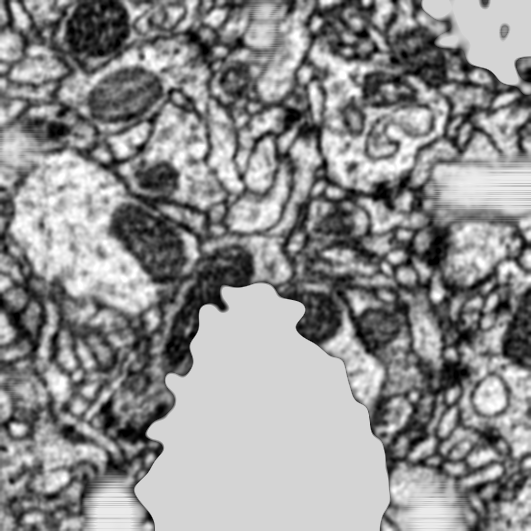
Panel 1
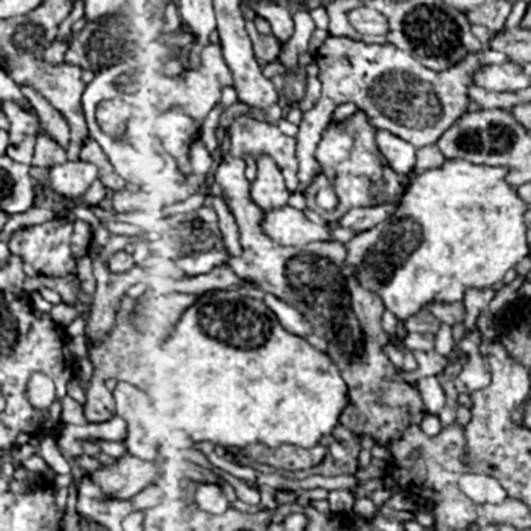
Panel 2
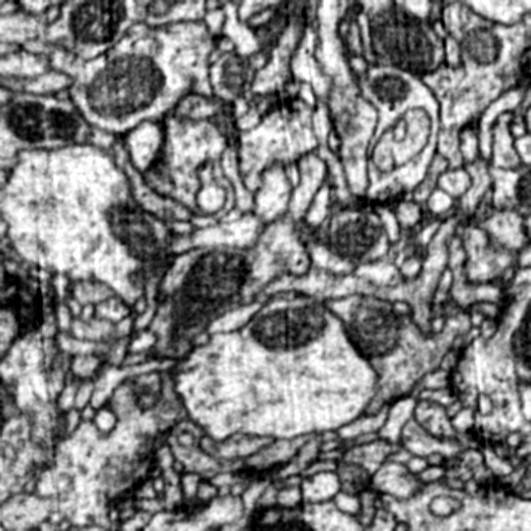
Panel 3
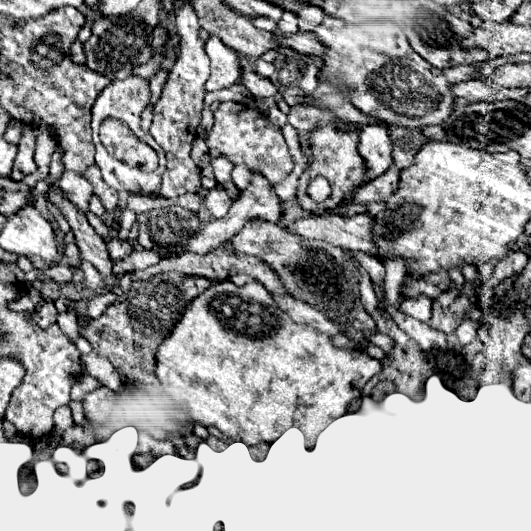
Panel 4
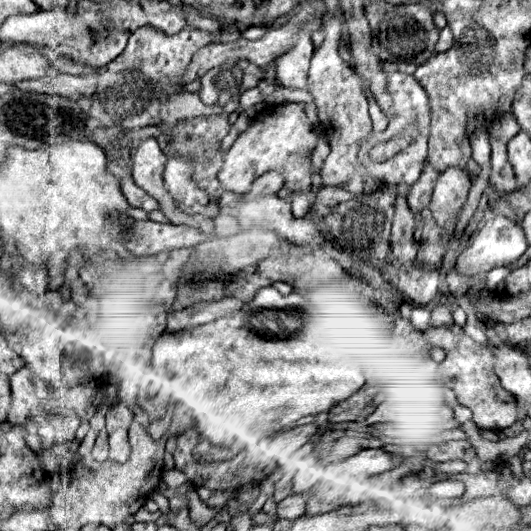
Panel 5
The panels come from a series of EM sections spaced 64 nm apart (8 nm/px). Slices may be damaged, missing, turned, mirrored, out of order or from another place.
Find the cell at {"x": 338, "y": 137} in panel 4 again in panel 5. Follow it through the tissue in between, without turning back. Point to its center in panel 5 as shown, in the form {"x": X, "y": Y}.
{"x": 178, "y": 171}

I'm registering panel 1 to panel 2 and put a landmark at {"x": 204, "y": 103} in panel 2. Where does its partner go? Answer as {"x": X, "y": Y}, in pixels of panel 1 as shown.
{"x": 326, "y": 89}

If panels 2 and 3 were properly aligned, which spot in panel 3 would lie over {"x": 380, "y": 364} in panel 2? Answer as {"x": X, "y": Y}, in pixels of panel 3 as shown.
{"x": 148, "y": 355}

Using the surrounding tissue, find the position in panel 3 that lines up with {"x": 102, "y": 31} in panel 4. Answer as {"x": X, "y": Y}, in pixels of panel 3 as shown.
{"x": 421, "y": 26}

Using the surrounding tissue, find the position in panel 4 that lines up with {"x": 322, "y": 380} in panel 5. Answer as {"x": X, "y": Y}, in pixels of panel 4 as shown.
{"x": 198, "y": 376}

